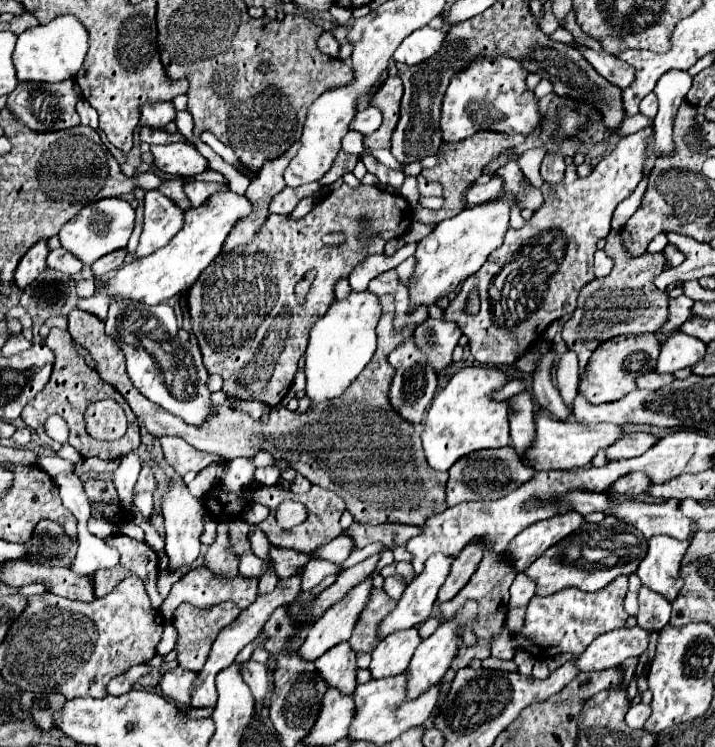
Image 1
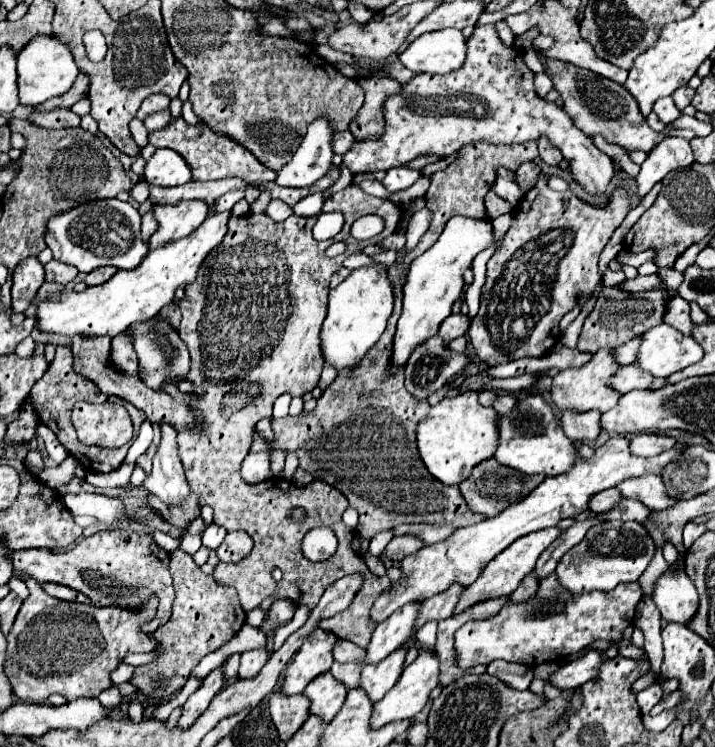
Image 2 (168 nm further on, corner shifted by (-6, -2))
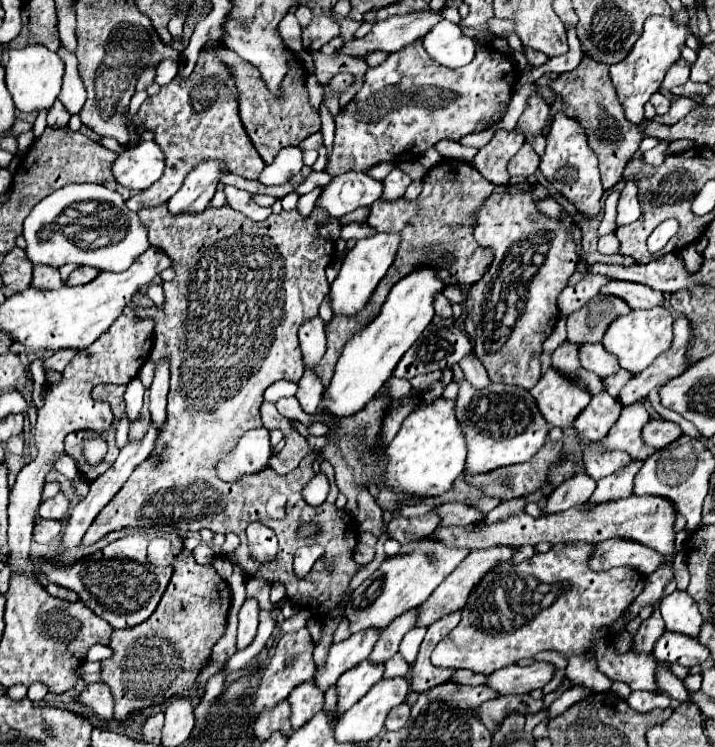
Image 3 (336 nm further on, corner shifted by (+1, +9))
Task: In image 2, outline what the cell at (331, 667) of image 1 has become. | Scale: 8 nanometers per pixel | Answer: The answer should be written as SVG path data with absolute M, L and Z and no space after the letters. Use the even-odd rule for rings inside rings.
M327 671L325 675L317 675L317 679L313 679L305 687L303 695L307 695L311 699L311 713L313 715L319 715L325 721L331 721L345 703L347 687L345 687L345 683L337 681L331 675L331 671Z

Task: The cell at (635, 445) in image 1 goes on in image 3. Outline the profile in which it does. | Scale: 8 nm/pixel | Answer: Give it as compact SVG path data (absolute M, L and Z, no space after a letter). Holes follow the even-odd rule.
M650 420L644 428L642 428L642 438L646 444L654 446L656 450L668 446L670 442L678 440L678 436L682 436L682 428L674 422L666 422L666 420Z

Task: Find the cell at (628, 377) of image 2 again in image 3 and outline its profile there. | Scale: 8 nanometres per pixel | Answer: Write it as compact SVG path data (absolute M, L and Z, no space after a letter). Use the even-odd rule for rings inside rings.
M580 344L578 356L580 356L580 366L584 370L598 374L600 378L606 378L620 370L618 360L614 360L614 356L606 352L602 344Z

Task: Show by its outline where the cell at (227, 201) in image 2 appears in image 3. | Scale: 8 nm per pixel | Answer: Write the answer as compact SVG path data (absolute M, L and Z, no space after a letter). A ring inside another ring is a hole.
M226 186L226 188L228 188L228 206L234 208L236 212L242 212L246 218L260 222L260 220L266 220L272 214L272 208L258 206L248 192L238 190L234 186Z

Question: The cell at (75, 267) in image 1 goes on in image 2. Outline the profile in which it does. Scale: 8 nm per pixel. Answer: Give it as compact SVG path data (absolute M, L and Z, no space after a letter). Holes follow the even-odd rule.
M53 259L45 265L45 279L61 283L61 285L71 283L77 277L77 273L79 273L77 267L69 267L67 263L57 263L57 259Z

